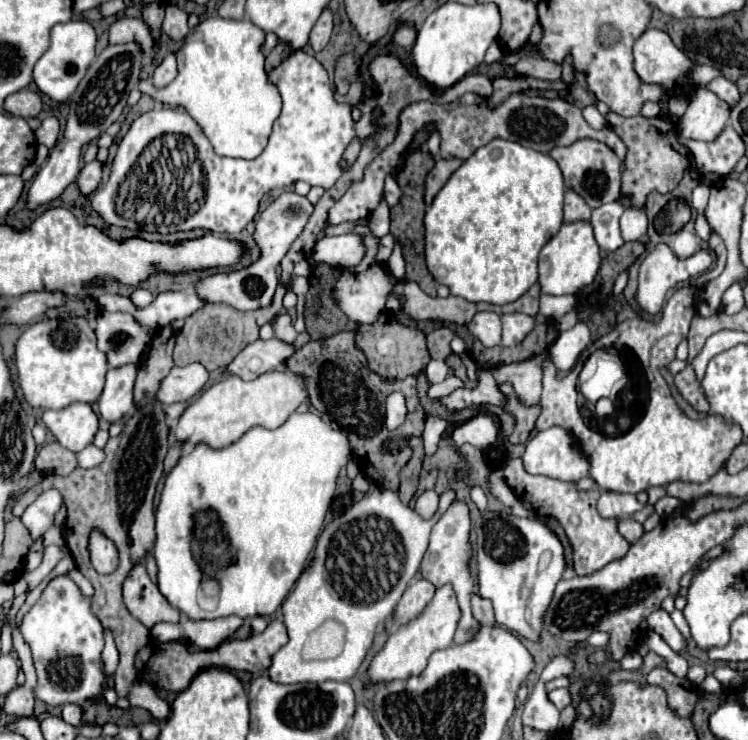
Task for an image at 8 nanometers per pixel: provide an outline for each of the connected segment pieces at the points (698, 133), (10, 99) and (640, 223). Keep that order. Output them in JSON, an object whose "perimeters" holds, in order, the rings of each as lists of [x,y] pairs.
{"perimeters":[[[[696,89],[686,113],[676,125],[678,135],[696,141],[714,141],[730,119],[730,109],[708,89]]],[[[22,89],[22,91],[16,91],[16,93],[6,97],[4,109],[10,111],[12,115],[30,119],[30,117],[38,117],[38,113],[42,109],[42,101],[40,101],[40,95],[36,91]]],[[[636,207],[624,209],[624,215],[620,219],[620,229],[622,229],[624,241],[642,239],[646,235],[646,227],[648,227],[648,219],[646,219],[644,209],[636,209]]]]}

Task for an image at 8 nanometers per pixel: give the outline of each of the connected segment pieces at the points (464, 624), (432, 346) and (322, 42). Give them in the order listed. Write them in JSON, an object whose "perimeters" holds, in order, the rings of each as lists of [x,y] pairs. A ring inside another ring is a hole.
{"perimeters":[[[[454,501],[448,511],[434,523],[432,533],[430,533],[430,545],[424,553],[422,565],[420,565],[420,575],[430,581],[434,587],[444,587],[452,585],[454,593],[458,597],[458,605],[462,611],[462,617],[458,621],[458,629],[454,635],[454,643],[460,645],[472,637],[476,631],[476,621],[470,613],[470,595],[474,591],[474,581],[470,573],[470,557],[472,557],[472,545],[470,545],[470,511],[468,503],[464,501]]],[[[434,329],[426,337],[428,337],[428,351],[432,359],[446,359],[452,353],[450,349],[452,331],[450,329]]],[[[324,9],[324,13],[316,21],[316,25],[312,29],[312,35],[310,35],[310,47],[314,51],[322,51],[328,45],[330,35],[332,35],[332,27],[334,27],[332,13],[330,13],[330,9]]]]}

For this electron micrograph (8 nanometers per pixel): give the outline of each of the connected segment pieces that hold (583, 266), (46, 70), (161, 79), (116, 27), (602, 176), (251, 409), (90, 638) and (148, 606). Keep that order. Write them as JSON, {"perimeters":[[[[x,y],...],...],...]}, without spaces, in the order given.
{"perimeters":[[[[584,221],[562,225],[558,235],[554,235],[544,249],[540,251],[540,263],[538,263],[538,283],[542,287],[542,293],[548,295],[566,295],[566,293],[578,293],[580,289],[588,287],[598,273],[600,267],[600,247],[596,245],[592,225]]],[[[72,19],[68,23],[58,23],[50,31],[50,49],[36,61],[32,79],[38,89],[54,101],[68,101],[78,83],[82,81],[86,69],[96,57],[96,31],[84,19]]],[[[170,53],[162,59],[162,63],[156,67],[152,79],[154,79],[154,85],[156,87],[166,87],[174,77],[176,77],[178,69],[176,69],[176,55]]],[[[118,19],[116,23],[112,23],[110,31],[108,31],[108,43],[116,45],[116,43],[140,43],[142,53],[150,55],[152,53],[152,37],[148,27],[144,25],[142,19]]],[[[578,139],[568,147],[554,147],[550,151],[550,157],[558,163],[566,187],[578,193],[592,209],[610,201],[618,201],[622,165],[616,153],[612,153],[612,149],[608,149],[604,143],[592,139]]],[[[268,371],[256,377],[254,381],[242,381],[240,377],[230,375],[228,379],[214,383],[210,389],[202,391],[202,395],[188,405],[174,433],[178,441],[192,443],[192,445],[204,441],[214,449],[222,449],[238,441],[250,427],[256,425],[262,425],[266,429],[280,427],[306,399],[308,399],[308,391],[302,377],[290,371],[284,373]]],[[[56,575],[48,581],[46,589],[42,591],[36,605],[24,615],[20,631],[26,639],[26,643],[32,649],[32,659],[38,673],[38,685],[34,689],[34,697],[44,701],[46,705],[66,705],[74,703],[80,705],[86,699],[96,699],[104,693],[104,685],[114,687],[112,675],[106,677],[104,673],[104,661],[102,661],[102,649],[104,649],[104,627],[100,619],[92,613],[90,599],[86,599],[80,591],[80,587],[68,577],[68,575]]],[[[136,563],[128,571],[122,583],[122,593],[124,605],[130,611],[130,615],[144,623],[148,629],[152,629],[160,621],[180,621],[180,611],[168,605],[168,599],[156,589],[156,583],[152,583],[152,579],[148,577],[144,563]]]]}

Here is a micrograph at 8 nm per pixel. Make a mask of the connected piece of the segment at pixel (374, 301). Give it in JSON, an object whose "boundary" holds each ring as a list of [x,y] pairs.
{"boundary":[[[360,219],[360,221],[346,221],[346,223],[338,223],[338,225],[330,225],[326,227],[326,235],[344,235],[344,233],[356,233],[362,237],[364,243],[364,257],[362,261],[354,267],[354,269],[346,269],[340,273],[334,289],[332,289],[332,297],[336,299],[338,307],[356,323],[374,323],[378,319],[378,315],[384,311],[384,303],[388,293],[392,291],[392,287],[396,285],[396,277],[382,265],[376,261],[376,253],[378,253],[378,243],[380,239],[376,235],[372,235],[368,221]]]}

